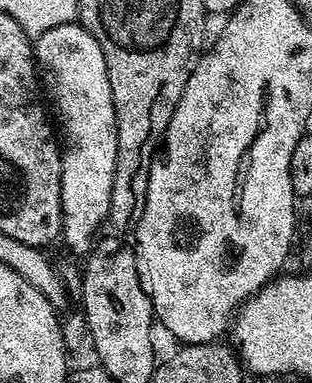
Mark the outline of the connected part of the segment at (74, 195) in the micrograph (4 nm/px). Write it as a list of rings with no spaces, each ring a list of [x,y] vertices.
[[[81,23],[52,27],[41,33],[33,46],[40,81],[48,94],[52,109],[54,104],[53,112],[61,133],[60,237],[63,242],[66,240],[66,245],[72,252],[85,255],[94,248],[102,221],[104,225],[109,218],[112,179],[116,171],[118,128],[112,103],[112,87],[108,83],[108,67],[104,63],[104,51],[100,43],[96,43],[94,36]]]

